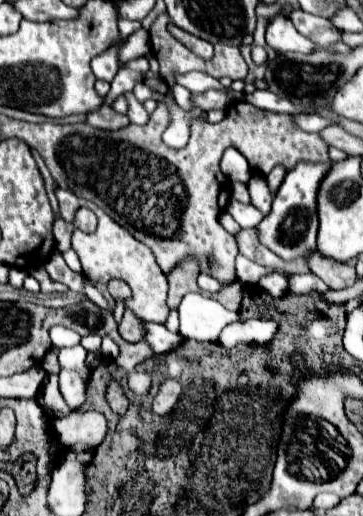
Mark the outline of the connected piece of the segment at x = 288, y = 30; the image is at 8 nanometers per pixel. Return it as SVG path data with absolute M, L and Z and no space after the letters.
M274 18L266 28L266 42L276 52L306 52L310 54L314 44L304 38L288 18Z

